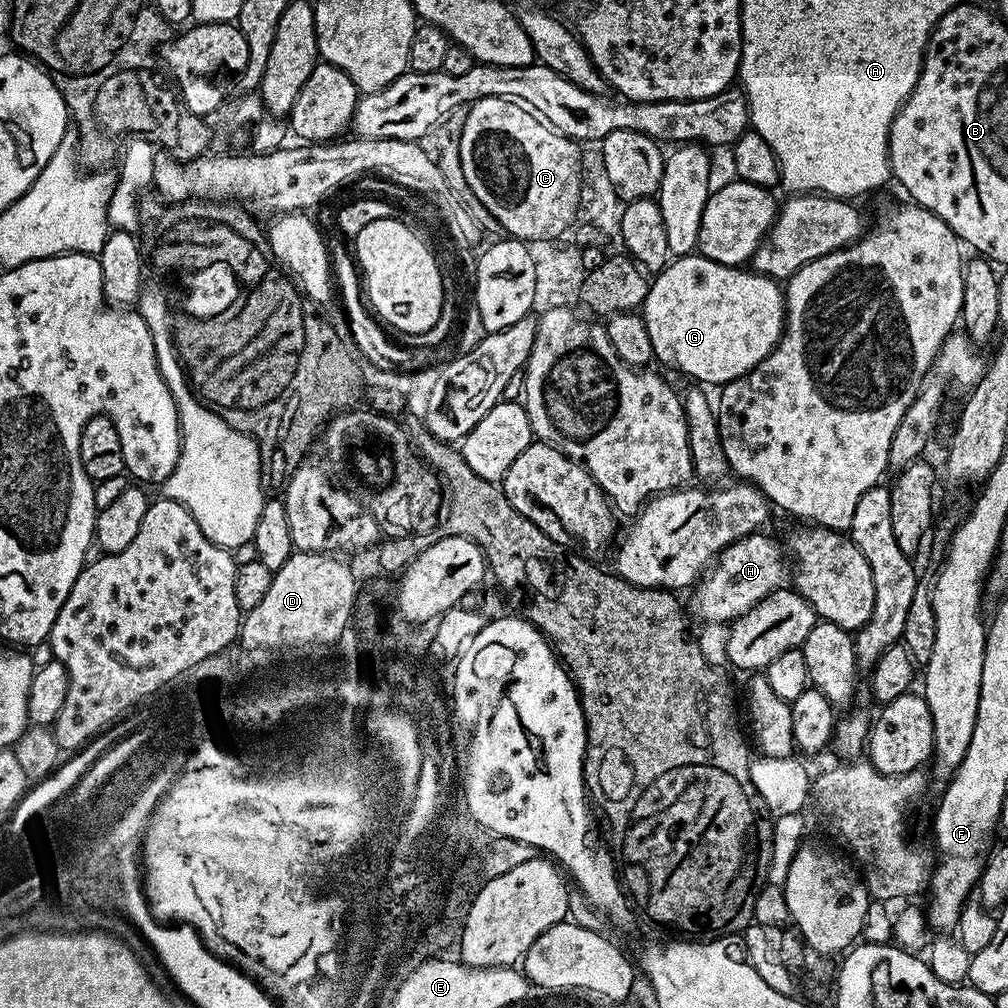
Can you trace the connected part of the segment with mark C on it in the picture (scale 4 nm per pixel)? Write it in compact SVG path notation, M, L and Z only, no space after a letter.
M482 98L467 112L468 117L462 121L460 165L475 203L486 206L489 217L496 219L509 237L525 242L560 238L580 211L581 145L548 127L539 116L515 100Z

